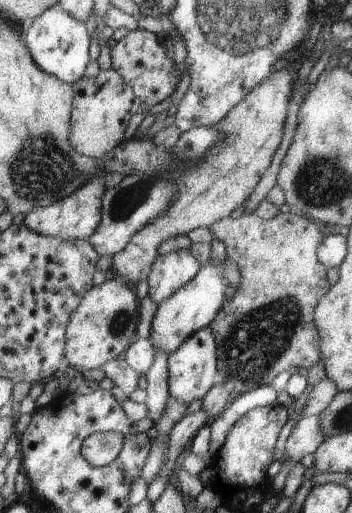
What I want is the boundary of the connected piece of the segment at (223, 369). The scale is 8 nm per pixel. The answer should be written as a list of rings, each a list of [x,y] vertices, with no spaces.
[[[292,212],[279,213],[272,219],[264,219],[258,215],[243,215],[240,217],[227,217],[222,221],[217,221],[213,226],[209,227],[210,232],[214,238],[219,239],[225,243],[228,250],[228,256],[236,263],[238,270],[240,271],[240,284],[239,288],[236,288],[236,292],[231,298],[223,304],[223,310],[219,310],[217,318],[210,324],[209,328],[215,331],[215,340],[218,342],[218,367],[219,367],[219,379],[225,385],[227,390],[230,390],[234,395],[242,395],[261,386],[270,385],[272,380],[275,380],[281,372],[291,370],[291,368],[313,368],[315,364],[319,364],[322,358],[322,346],[321,336],[317,325],[315,324],[315,311],[316,306],[322,298],[327,296],[327,293],[331,290],[331,284],[327,280],[327,267],[319,260],[318,250],[322,245],[324,233],[319,230],[319,226],[305,215],[295,215]]]

